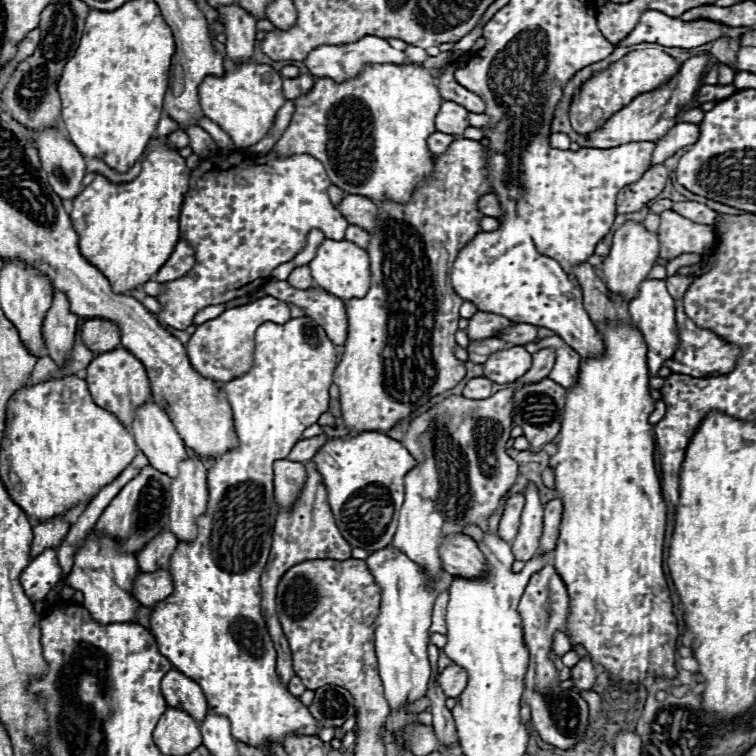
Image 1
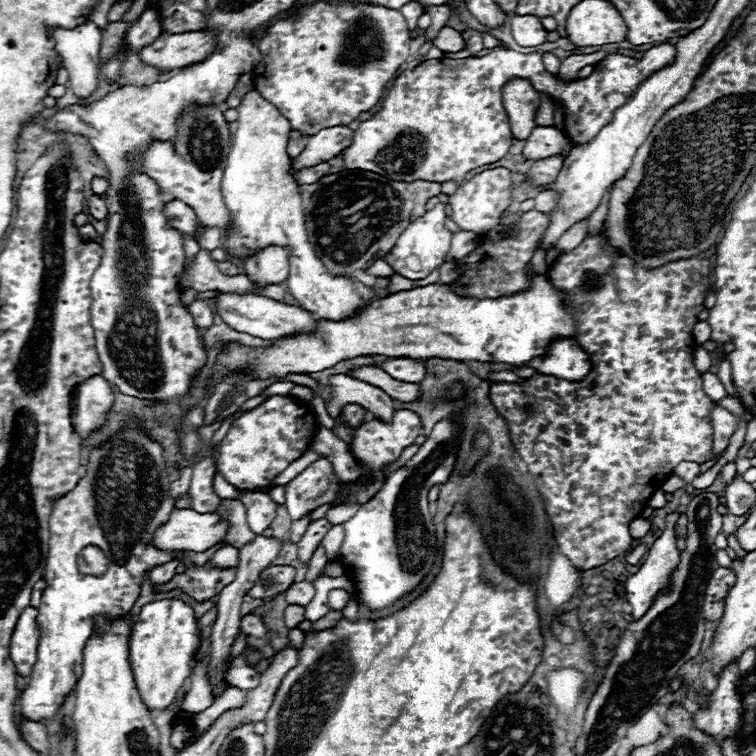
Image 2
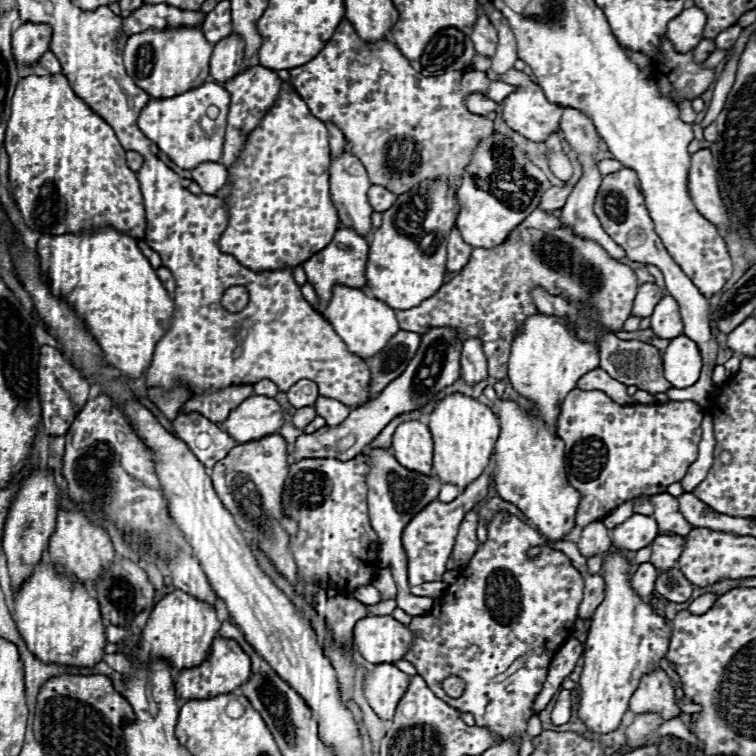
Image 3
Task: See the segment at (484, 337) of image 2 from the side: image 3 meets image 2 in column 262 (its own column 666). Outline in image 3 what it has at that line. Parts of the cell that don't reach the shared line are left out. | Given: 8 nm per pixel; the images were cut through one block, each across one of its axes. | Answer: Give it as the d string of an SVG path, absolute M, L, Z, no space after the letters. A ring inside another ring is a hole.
M684 334L670 340L668 348L661 352L666 380L676 388L692 386L702 370L702 354L694 340Z

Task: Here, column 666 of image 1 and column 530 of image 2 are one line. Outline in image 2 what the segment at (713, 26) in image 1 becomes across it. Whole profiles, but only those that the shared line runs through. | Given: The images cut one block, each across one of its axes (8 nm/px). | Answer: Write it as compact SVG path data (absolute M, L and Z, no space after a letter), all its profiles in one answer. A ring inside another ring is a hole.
M512 16L512 36L520 46L538 46L546 42L546 30L538 16Z

